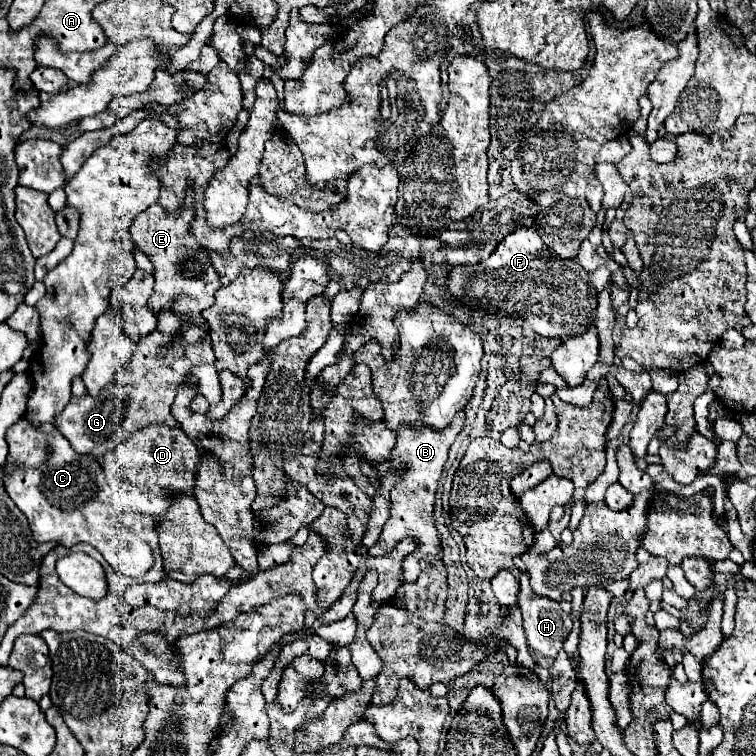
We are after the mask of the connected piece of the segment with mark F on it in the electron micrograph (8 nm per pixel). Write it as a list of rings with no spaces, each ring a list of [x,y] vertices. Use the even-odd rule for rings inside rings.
[[[516,230],[496,246],[496,252],[492,252],[488,260],[466,270],[464,266],[450,268],[446,276],[446,294],[424,294],[422,302],[432,302],[432,306],[438,306],[438,310],[454,314],[454,318],[460,320],[464,326],[476,330],[482,336],[484,344],[500,344],[500,340],[504,340],[504,332],[510,330],[510,324],[524,322],[528,332],[540,334],[544,338],[566,338],[584,334],[584,330],[588,330],[596,318],[598,292],[592,286],[588,272],[580,268],[576,260],[564,260],[564,266],[548,266],[548,262],[540,262],[544,254],[550,252],[536,230]]]

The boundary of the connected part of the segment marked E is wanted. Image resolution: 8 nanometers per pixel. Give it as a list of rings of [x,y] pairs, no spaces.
[[[188,194],[188,198],[184,198],[184,210],[180,216],[172,216],[160,204],[152,204],[148,210],[144,210],[140,216],[136,216],[130,226],[134,246],[138,250],[142,250],[148,256],[148,260],[154,264],[156,284],[154,284],[154,292],[148,300],[148,308],[154,314],[160,314],[160,310],[168,308],[168,310],[176,310],[176,314],[202,316],[202,310],[212,306],[216,290],[222,288],[220,276],[216,274],[216,270],[212,270],[212,266],[208,266],[208,262],[204,264],[200,278],[188,278],[188,274],[184,274],[184,270],[180,270],[180,258],[192,258],[192,254],[196,254],[196,258],[200,258],[200,262],[202,262],[202,256],[204,256],[204,250],[200,248],[196,238],[190,236],[190,232],[188,232],[190,220],[194,218],[192,202],[194,202],[192,194]]]

